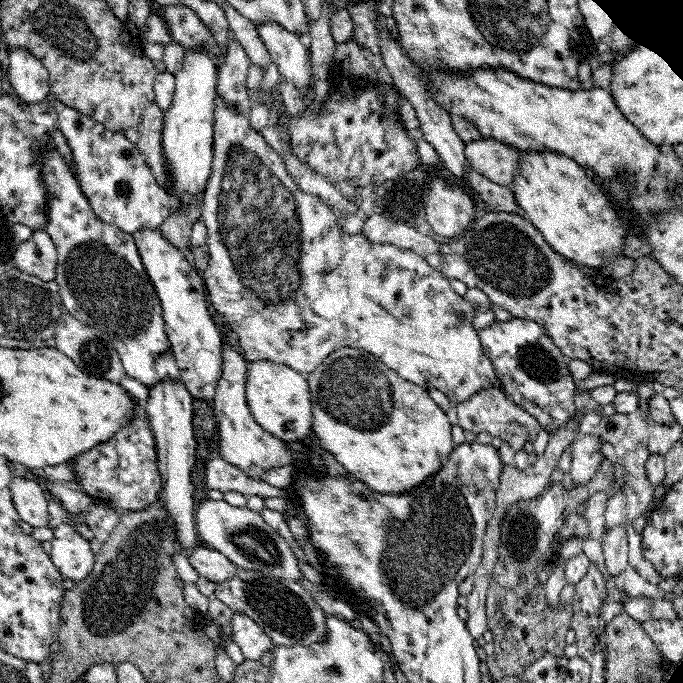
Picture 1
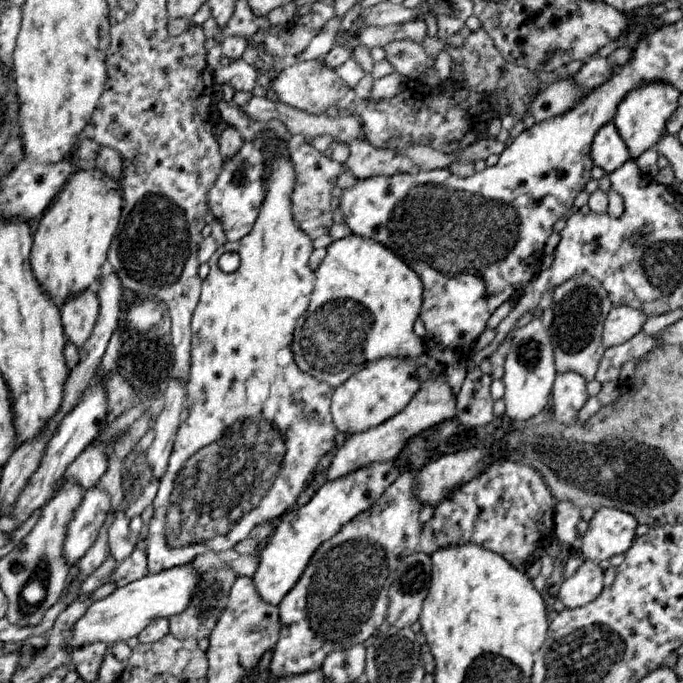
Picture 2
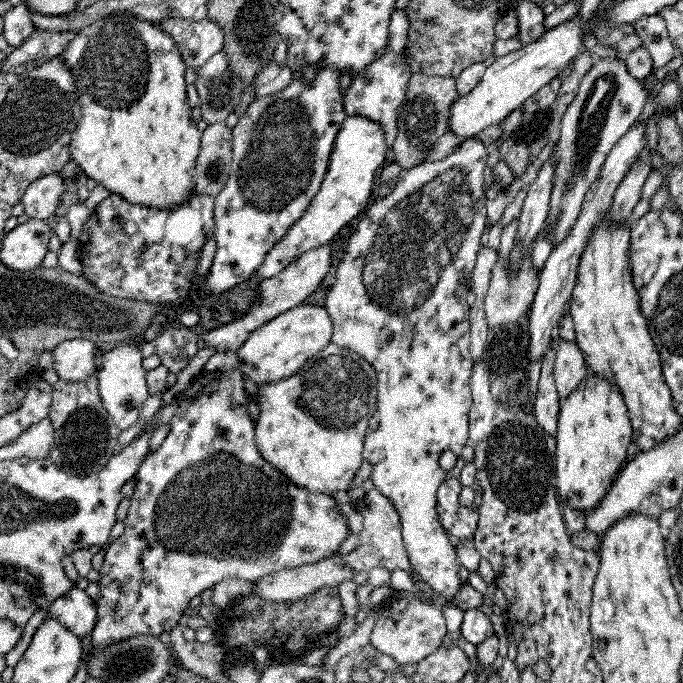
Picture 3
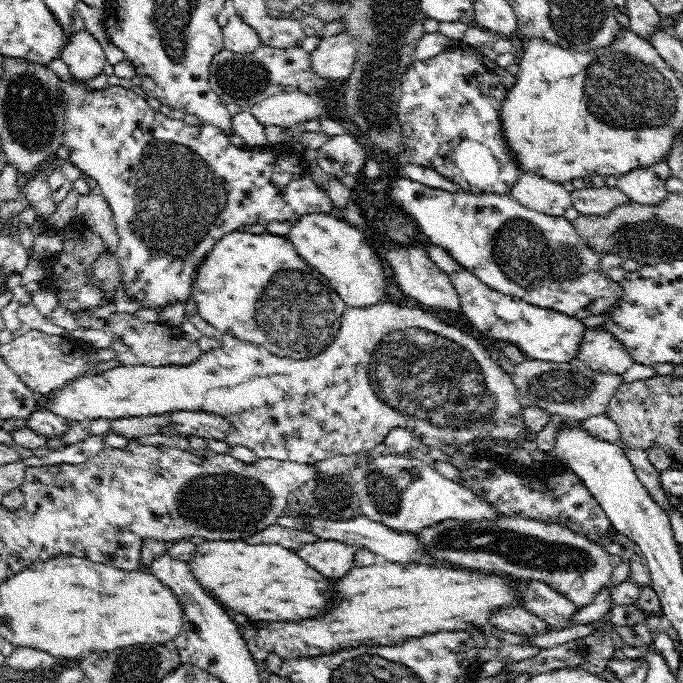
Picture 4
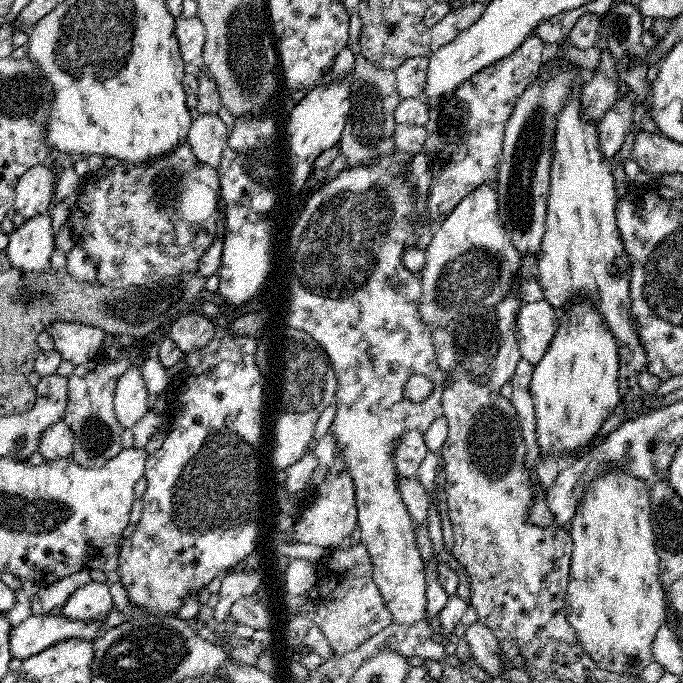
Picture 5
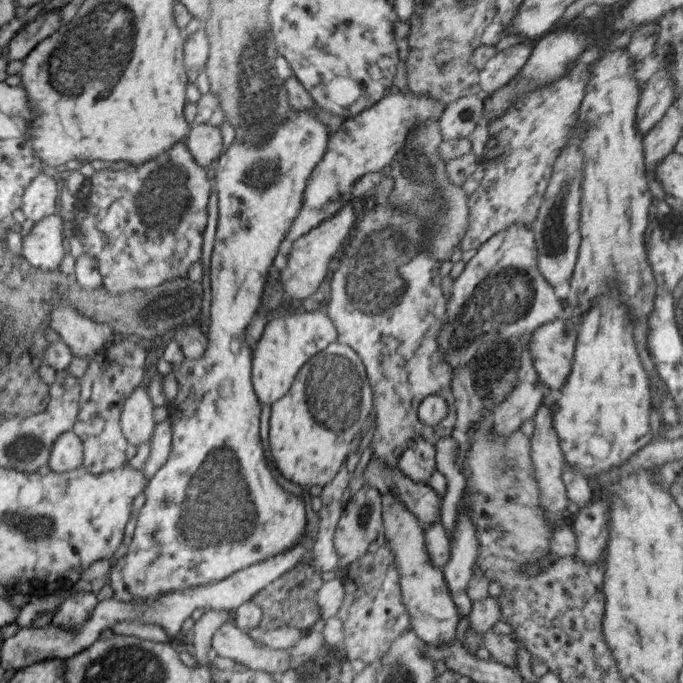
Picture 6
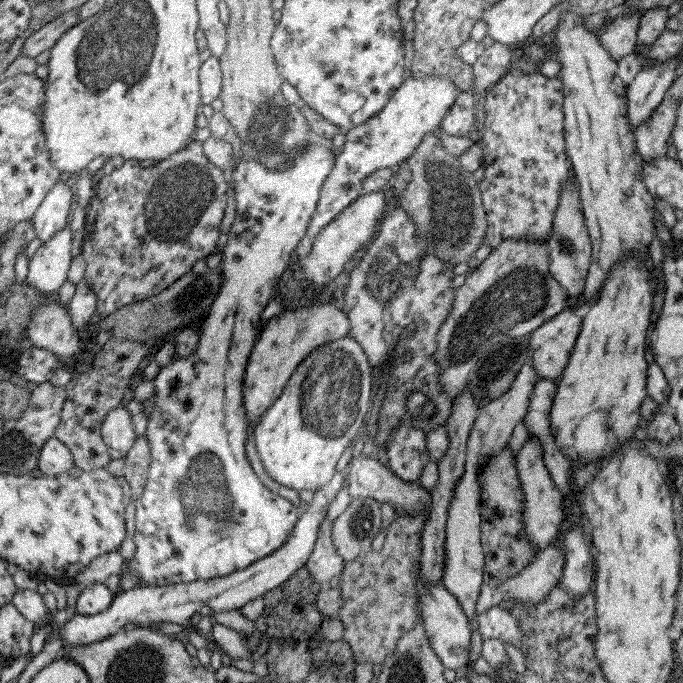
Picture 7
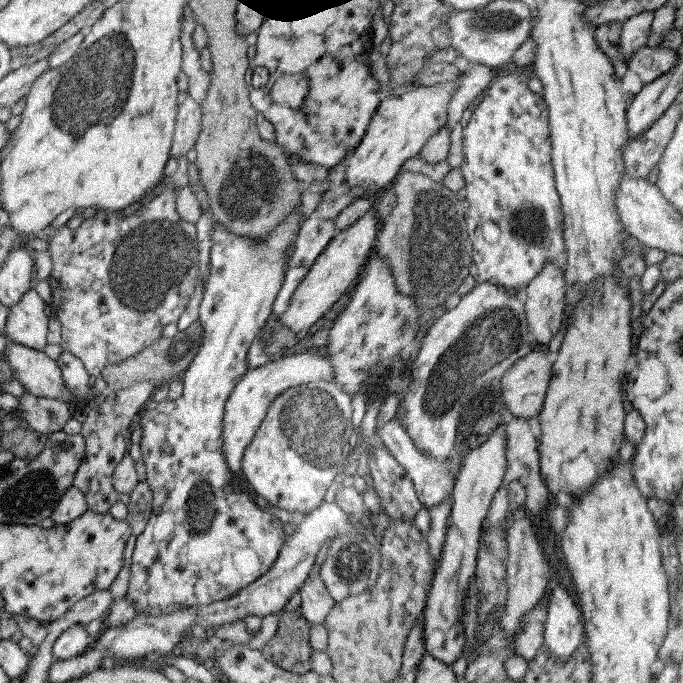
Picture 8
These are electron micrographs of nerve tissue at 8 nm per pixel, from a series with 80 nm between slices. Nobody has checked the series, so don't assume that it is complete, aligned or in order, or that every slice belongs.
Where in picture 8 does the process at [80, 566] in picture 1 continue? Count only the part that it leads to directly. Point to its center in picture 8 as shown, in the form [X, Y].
[26, 327]

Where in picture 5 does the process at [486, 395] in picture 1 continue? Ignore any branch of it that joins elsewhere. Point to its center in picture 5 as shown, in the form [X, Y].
[327, 517]

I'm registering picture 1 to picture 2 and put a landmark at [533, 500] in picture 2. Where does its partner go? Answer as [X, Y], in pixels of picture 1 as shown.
[126, 494]

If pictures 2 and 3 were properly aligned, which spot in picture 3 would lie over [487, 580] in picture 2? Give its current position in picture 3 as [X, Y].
[140, 182]

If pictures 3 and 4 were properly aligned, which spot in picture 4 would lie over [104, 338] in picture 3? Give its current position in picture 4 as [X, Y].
[352, 87]

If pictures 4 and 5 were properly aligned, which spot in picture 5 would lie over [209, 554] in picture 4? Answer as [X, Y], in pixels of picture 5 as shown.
[549, 457]

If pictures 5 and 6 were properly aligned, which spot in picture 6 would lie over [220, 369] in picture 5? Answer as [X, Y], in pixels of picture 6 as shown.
[220, 389]

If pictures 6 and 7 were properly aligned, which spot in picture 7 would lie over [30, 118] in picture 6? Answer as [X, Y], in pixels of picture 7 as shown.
[56, 113]

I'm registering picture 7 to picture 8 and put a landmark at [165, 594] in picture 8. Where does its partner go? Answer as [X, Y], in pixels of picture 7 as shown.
[175, 563]

